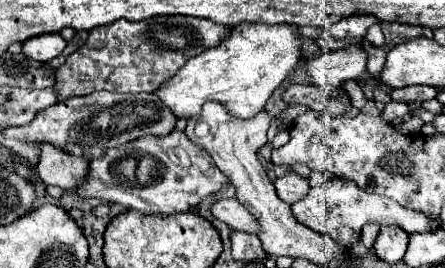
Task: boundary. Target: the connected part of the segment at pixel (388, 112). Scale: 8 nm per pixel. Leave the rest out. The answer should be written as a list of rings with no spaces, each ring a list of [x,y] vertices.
[[[391,100],[391,102],[387,102],[385,110],[381,112],[381,118],[383,118],[387,124],[393,124],[395,118],[403,118],[407,112],[409,112],[409,104],[405,104],[405,102],[397,102],[397,100]]]

